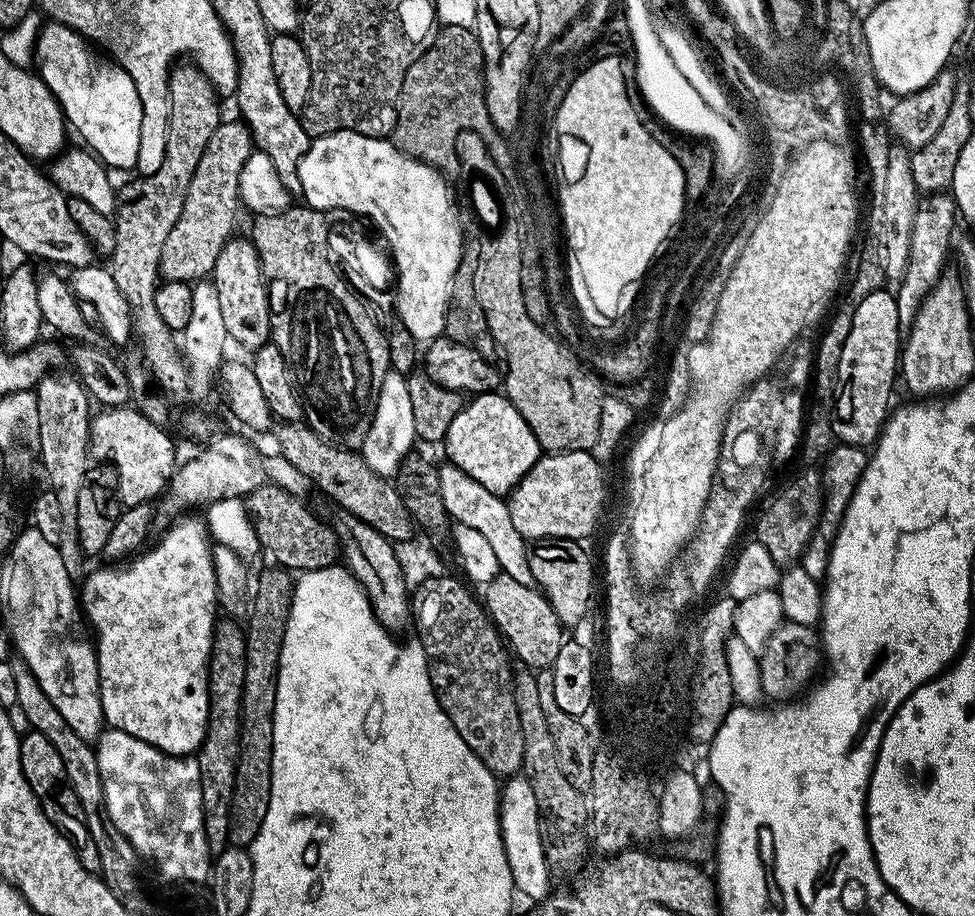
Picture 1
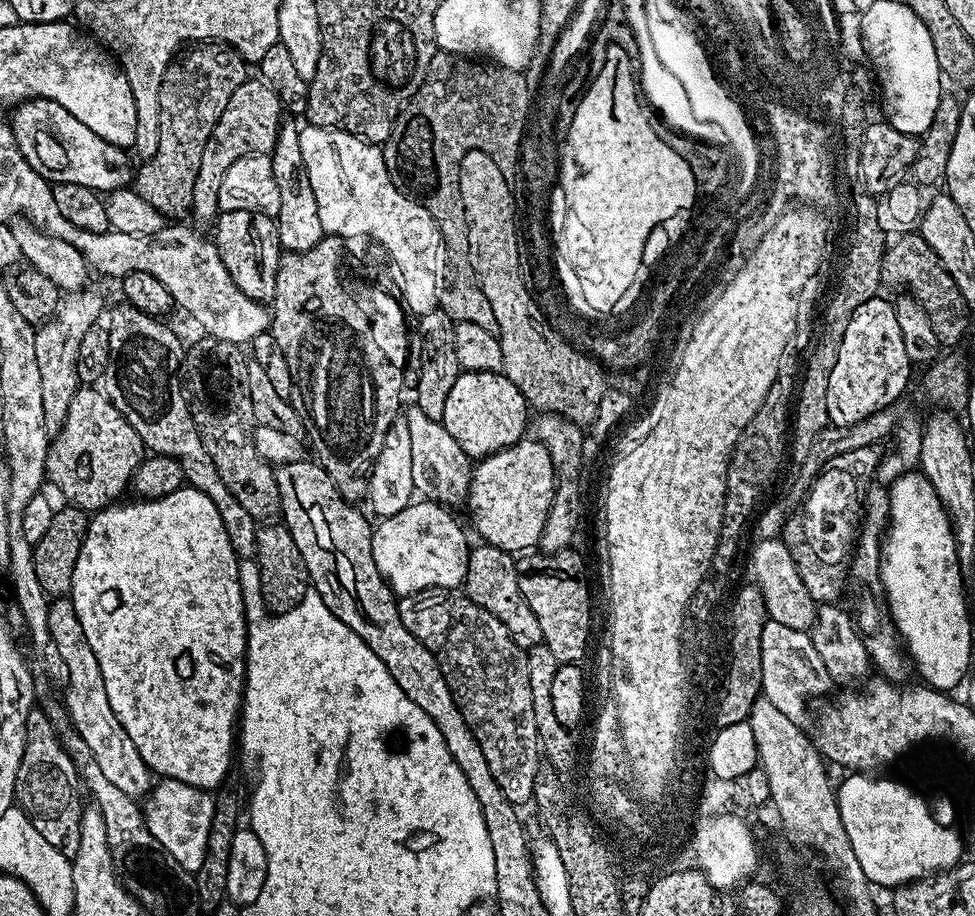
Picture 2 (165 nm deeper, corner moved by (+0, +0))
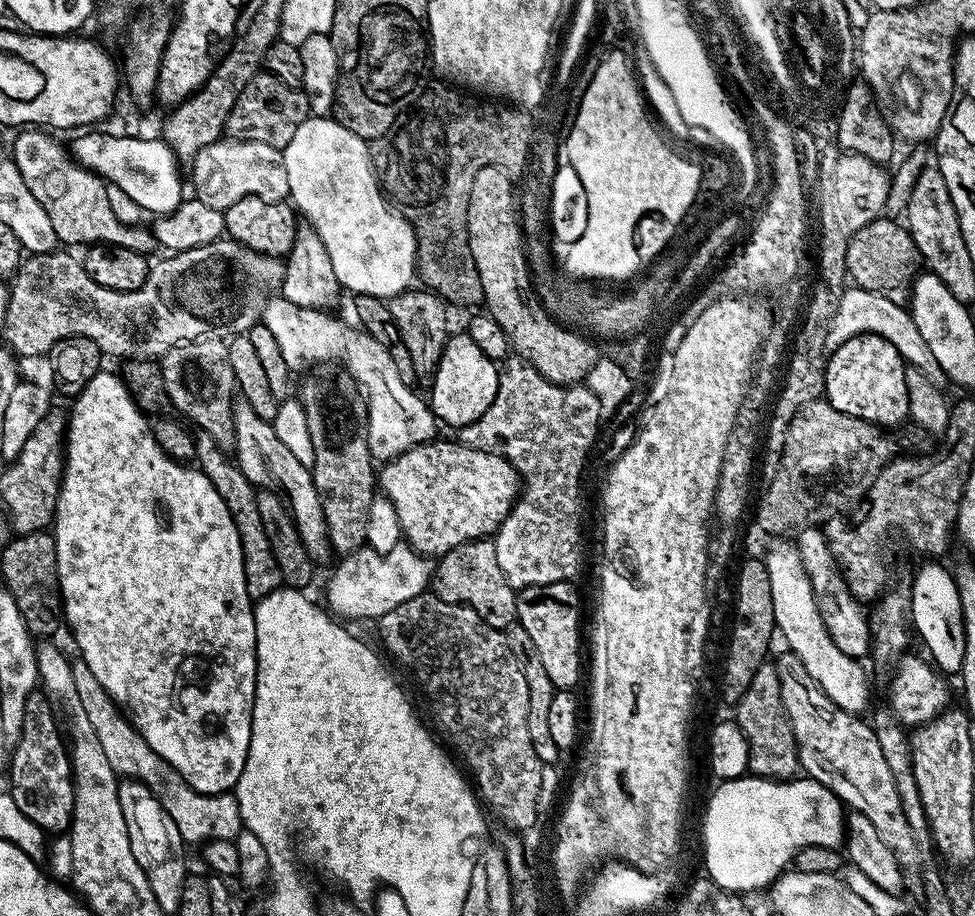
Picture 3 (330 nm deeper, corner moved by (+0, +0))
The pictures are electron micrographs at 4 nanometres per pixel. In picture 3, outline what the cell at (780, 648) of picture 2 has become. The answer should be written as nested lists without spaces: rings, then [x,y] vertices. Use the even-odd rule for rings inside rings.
[[[784,654],[778,660],[778,671],[780,674],[780,685],[782,686],[782,702],[788,715],[790,726],[794,730],[796,749],[800,752],[800,768],[805,772],[807,779],[816,780],[822,786],[826,786],[835,794],[840,803],[851,809],[852,812],[861,812],[870,818],[874,830],[878,830],[878,838],[890,846],[890,850],[896,855],[901,869],[914,870],[921,867],[919,848],[915,844],[914,833],[903,813],[902,802],[899,800],[898,789],[894,784],[894,777],[890,774],[885,755],[878,746],[878,738],[875,737],[875,730],[867,719],[859,715],[842,710],[838,705],[821,690],[818,685],[806,674],[802,662],[791,654]]]

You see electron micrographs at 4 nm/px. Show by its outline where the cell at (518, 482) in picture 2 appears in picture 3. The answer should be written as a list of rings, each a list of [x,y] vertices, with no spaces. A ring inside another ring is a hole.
[[[439,440],[406,450],[378,472],[379,487],[397,511],[403,539],[425,558],[439,558],[467,540],[491,537],[522,491],[522,477],[505,456]]]

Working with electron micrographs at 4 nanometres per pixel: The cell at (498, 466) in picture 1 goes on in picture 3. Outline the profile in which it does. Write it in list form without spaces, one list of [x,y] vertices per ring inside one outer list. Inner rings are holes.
[[[466,334],[449,335],[446,346],[442,350],[442,358],[435,376],[430,381],[432,387],[432,400],[430,396],[430,407],[432,413],[436,415],[437,421],[441,425],[453,424],[456,430],[464,428],[468,424],[473,424],[478,418],[482,418],[482,414],[486,414],[486,410],[490,410],[490,406],[494,402],[494,394],[498,394],[498,382],[500,381],[500,368],[497,361],[486,358],[486,354],[482,354],[482,350],[478,350],[478,346],[474,346],[474,342]]]

